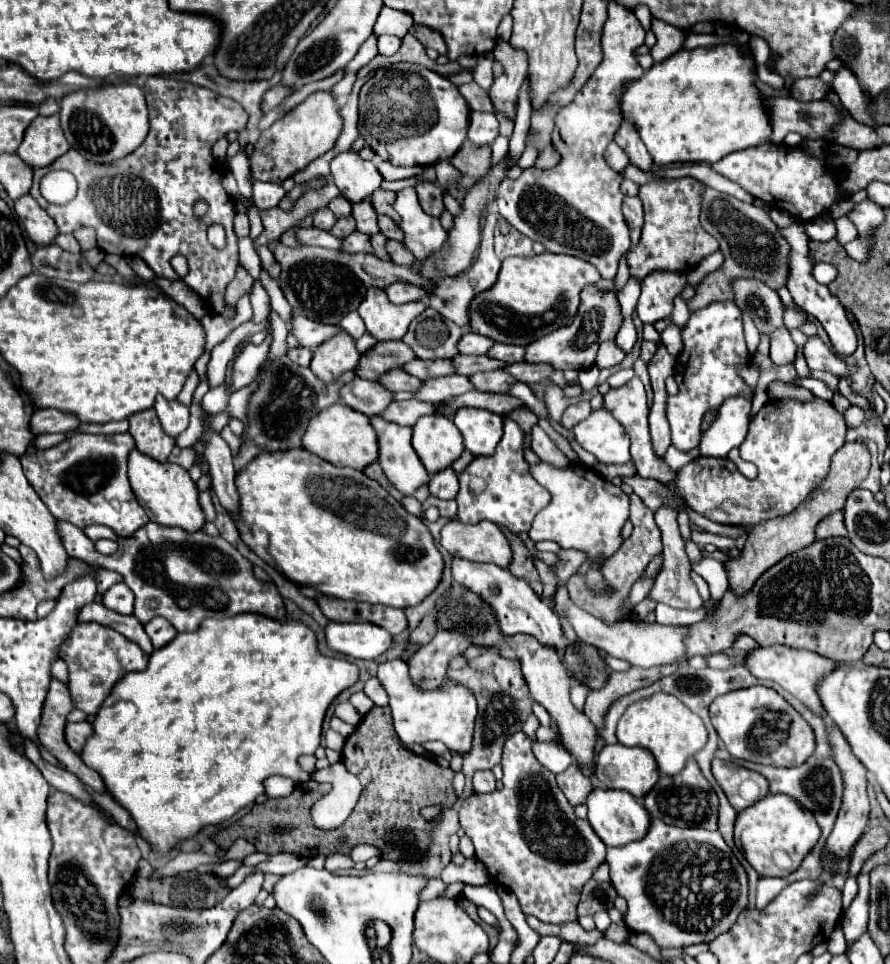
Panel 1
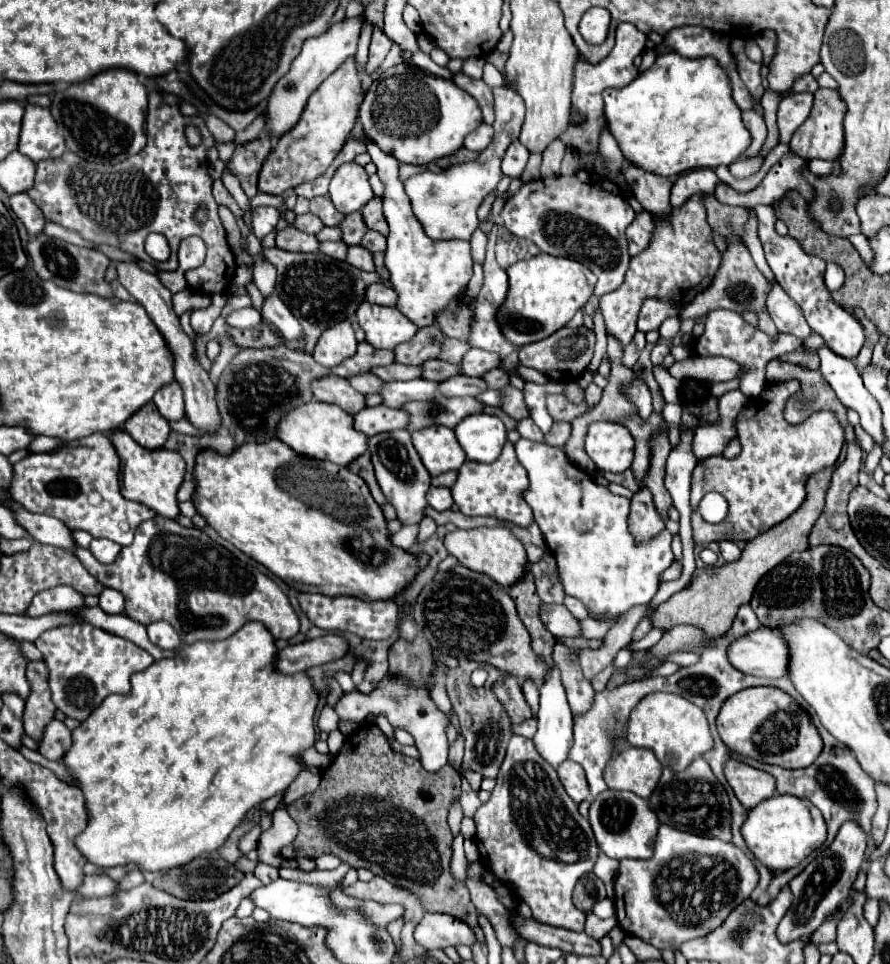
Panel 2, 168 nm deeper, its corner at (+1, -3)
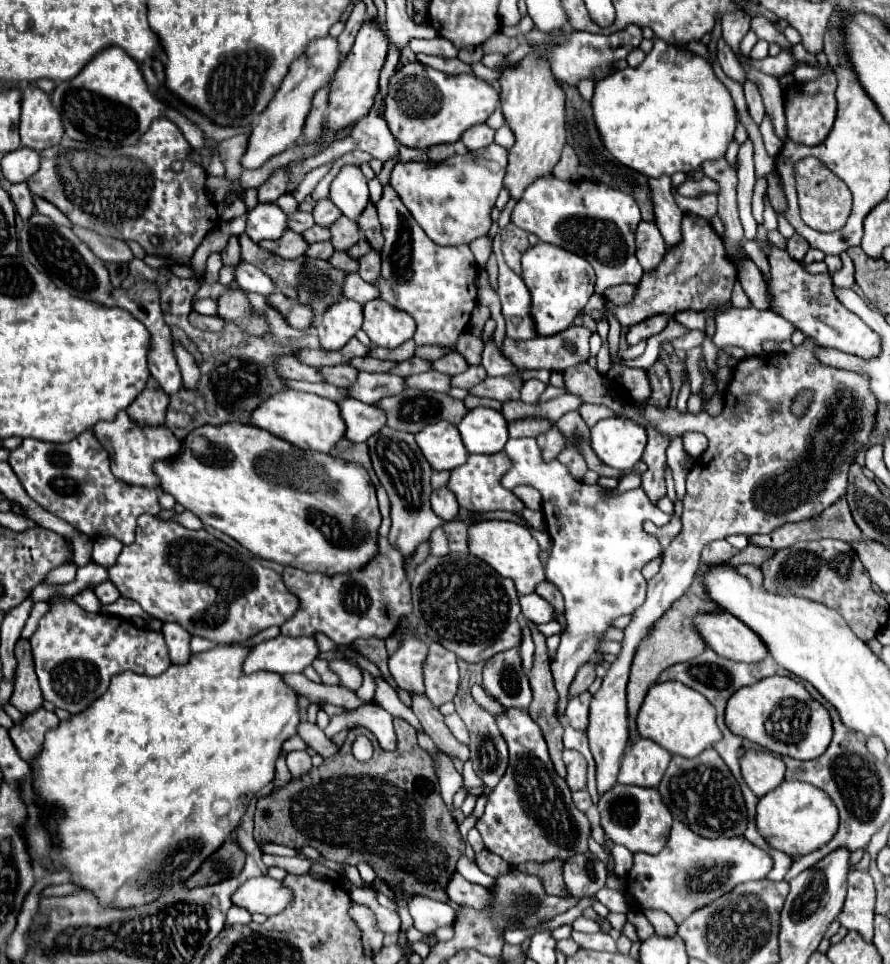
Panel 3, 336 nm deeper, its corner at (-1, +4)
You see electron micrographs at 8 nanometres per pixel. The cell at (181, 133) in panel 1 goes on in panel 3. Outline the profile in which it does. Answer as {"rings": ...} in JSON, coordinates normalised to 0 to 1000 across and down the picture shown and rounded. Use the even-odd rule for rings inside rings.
{"rings":[[[176,122],[152,151],[111,154],[98,151],[96,147],[84,147],[73,141],[64,151],[51,154],[46,158],[46,174],[33,187],[33,195],[37,201],[62,212],[82,232],[100,237],[113,245],[152,249],[163,257],[165,263],[188,266],[199,274],[210,274],[226,249],[237,237],[246,232],[242,212],[235,207],[230,197],[233,180],[226,172],[219,172],[212,166],[212,158],[215,151],[206,143],[206,137],[188,122]],[[172,243],[181,247],[179,255],[167,251]]]}

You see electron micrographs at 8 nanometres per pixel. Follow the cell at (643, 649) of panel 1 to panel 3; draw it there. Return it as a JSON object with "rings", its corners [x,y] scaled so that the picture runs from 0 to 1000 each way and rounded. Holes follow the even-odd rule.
{"rings":[[[601,614],[583,618],[583,627],[585,627],[588,639],[594,641],[594,645],[599,645],[599,647],[612,647],[612,645],[621,643],[621,633],[619,633],[617,624],[610,622]]]}

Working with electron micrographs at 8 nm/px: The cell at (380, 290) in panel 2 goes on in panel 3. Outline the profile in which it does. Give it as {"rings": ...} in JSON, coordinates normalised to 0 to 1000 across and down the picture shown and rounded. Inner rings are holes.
{"rings":[[[390,284],[390,288],[385,290],[385,309],[410,315],[415,311],[426,309],[426,301],[415,293],[408,293],[403,284]]]}

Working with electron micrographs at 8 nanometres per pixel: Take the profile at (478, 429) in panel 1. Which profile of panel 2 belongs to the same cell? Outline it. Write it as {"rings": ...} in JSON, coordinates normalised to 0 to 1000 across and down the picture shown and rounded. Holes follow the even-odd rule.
{"rings":[[[547,428],[522,433],[511,443],[511,451],[525,476],[538,480],[554,480],[570,457],[570,447],[563,435]]]}

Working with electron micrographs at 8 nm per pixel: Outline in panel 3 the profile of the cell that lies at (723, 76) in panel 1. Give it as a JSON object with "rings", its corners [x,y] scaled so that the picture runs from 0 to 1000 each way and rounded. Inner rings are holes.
{"rings":[[[740,39],[720,68],[693,73],[669,87],[664,112],[682,158],[700,172],[729,185],[740,185],[745,180],[754,183],[758,178],[776,180],[779,176],[785,176],[792,166],[815,162],[826,137],[826,108],[819,93],[806,83],[799,66],[788,58],[770,50],[752,48]]]}

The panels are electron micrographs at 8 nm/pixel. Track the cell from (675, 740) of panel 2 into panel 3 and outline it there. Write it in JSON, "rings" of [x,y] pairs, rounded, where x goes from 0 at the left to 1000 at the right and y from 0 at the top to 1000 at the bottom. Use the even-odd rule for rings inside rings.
{"rings":[[[738,707],[729,714],[725,728],[716,743],[718,763],[729,766],[752,778],[754,782],[763,782],[770,786],[781,786],[792,776],[801,774],[812,766],[808,753],[803,751],[803,734],[790,720],[770,712],[767,707]]]}

